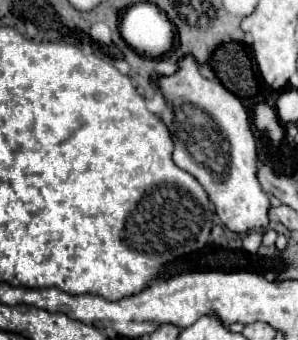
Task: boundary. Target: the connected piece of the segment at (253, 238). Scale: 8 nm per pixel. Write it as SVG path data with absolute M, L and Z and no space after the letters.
M251 231L243 237L243 249L249 251L249 253L257 253L259 245L261 245L261 239L263 239L263 233L261 231Z

